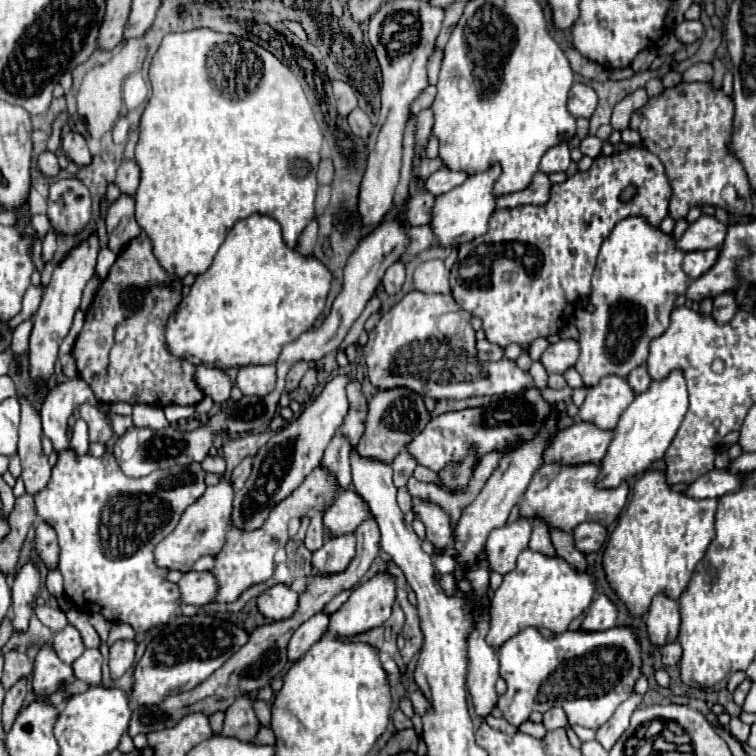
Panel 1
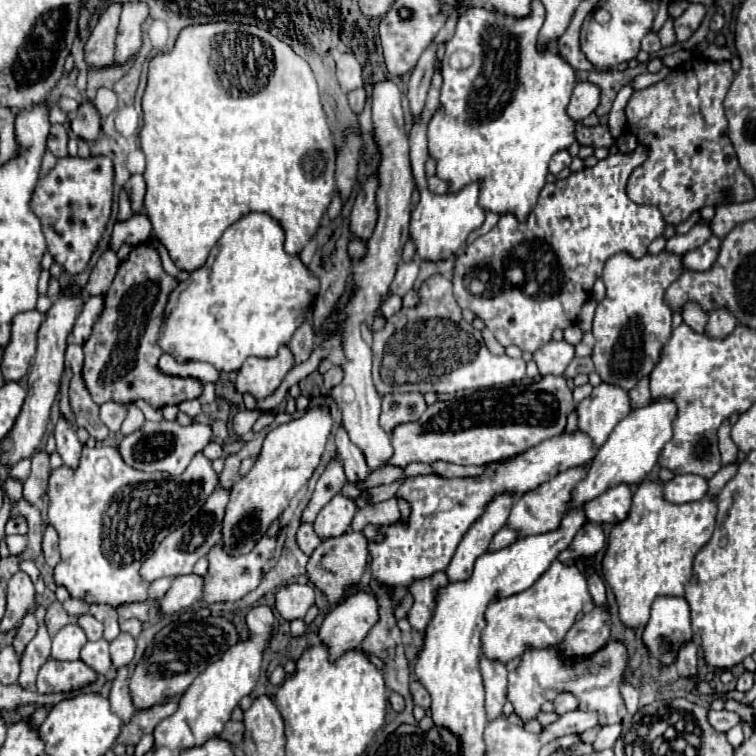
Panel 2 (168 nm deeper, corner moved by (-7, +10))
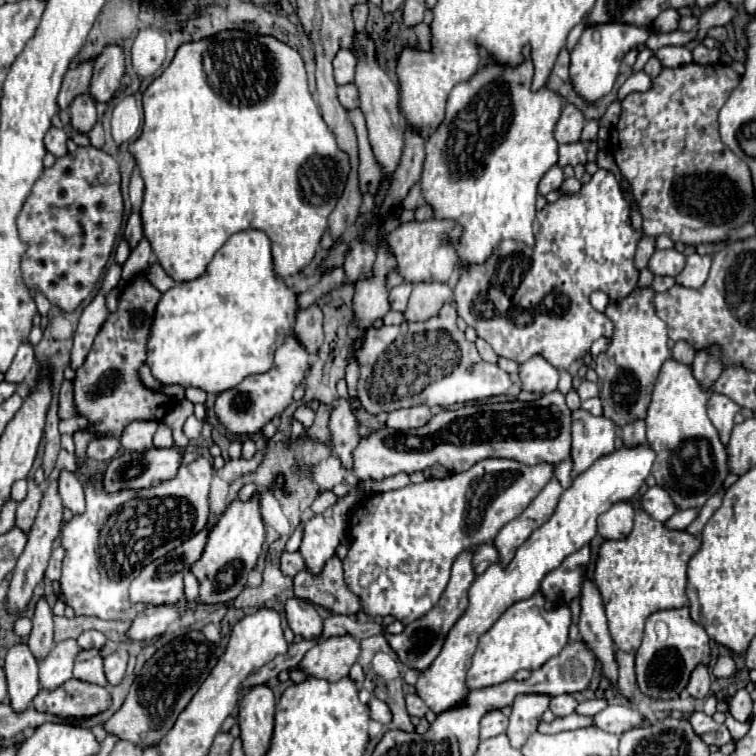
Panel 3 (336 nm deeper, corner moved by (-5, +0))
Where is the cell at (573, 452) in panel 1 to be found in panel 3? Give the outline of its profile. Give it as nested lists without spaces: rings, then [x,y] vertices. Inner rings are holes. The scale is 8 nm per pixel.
[[[483,459],[463,473],[409,483],[401,489],[375,493],[359,501],[351,511],[349,551],[343,559],[345,583],[349,591],[359,597],[361,607],[369,617],[391,615],[403,625],[413,623],[421,615],[429,613],[431,607],[439,601],[449,583],[455,557],[461,551],[475,551],[479,545],[495,539],[499,529],[511,519],[519,517],[551,477],[553,465],[549,463],[529,467],[513,459]]]

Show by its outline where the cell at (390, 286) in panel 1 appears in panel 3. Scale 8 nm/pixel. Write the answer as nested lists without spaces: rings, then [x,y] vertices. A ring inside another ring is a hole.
[[[401,283],[401,285],[397,285],[397,287],[393,287],[389,291],[389,305],[391,305],[391,309],[401,311],[401,313],[407,309],[411,287],[413,287],[411,283]]]

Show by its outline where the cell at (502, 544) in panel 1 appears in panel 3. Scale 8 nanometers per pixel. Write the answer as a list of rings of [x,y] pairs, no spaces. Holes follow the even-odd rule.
[[[485,543],[485,545],[481,545],[477,551],[473,551],[473,571],[475,571],[475,577],[479,577],[479,575],[483,575],[483,571],[489,567],[489,565],[493,565],[493,563],[497,563],[497,549],[491,545],[491,543]]]

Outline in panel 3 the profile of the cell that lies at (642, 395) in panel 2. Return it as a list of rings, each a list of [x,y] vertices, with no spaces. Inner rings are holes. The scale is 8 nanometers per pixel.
[[[641,419],[633,421],[633,423],[627,423],[623,429],[621,429],[621,437],[623,437],[623,443],[627,447],[635,447],[635,445],[643,445],[645,443],[645,423]]]

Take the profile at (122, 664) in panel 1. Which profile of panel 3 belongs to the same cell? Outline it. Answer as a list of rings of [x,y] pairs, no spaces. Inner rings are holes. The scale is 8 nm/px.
[[[119,647],[115,653],[105,657],[105,677],[111,685],[119,685],[123,681],[127,659],[129,659],[129,653],[125,647]]]

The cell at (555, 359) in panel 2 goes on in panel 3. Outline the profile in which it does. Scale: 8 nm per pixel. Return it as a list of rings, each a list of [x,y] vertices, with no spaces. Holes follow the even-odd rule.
[[[533,357],[523,363],[519,367],[519,377],[523,389],[533,393],[551,393],[559,383],[559,371],[555,367],[549,367],[549,363],[545,363],[541,357]]]

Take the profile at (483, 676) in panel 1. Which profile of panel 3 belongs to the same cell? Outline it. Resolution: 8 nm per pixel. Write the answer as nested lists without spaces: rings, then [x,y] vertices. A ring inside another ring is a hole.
[[[491,711],[481,719],[481,739],[489,739],[505,731],[507,731],[507,717],[501,711]]]

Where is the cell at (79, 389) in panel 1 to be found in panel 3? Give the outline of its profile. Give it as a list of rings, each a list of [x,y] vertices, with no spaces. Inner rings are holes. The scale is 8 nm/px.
[[[61,473],[59,475],[59,493],[63,497],[63,505],[73,513],[79,515],[85,511],[85,495],[83,485],[77,481],[75,473]]]

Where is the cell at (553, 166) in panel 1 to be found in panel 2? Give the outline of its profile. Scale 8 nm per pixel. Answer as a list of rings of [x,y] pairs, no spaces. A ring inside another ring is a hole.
[[[563,149],[563,151],[557,151],[557,153],[551,157],[549,171],[551,171],[553,175],[557,175],[561,169],[565,169],[565,167],[569,167],[569,165],[571,165],[571,155],[569,155],[567,149]]]

